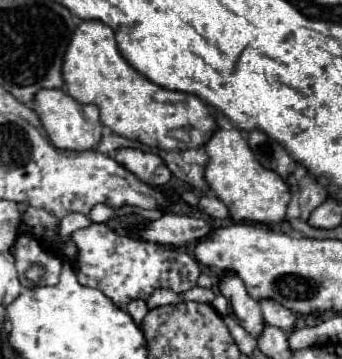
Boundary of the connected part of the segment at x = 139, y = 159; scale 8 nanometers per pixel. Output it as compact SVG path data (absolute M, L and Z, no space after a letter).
M118 149L116 161L126 165L126 169L130 169L140 181L146 181L148 185L158 187L170 179L168 167L154 153L144 153L140 149Z

